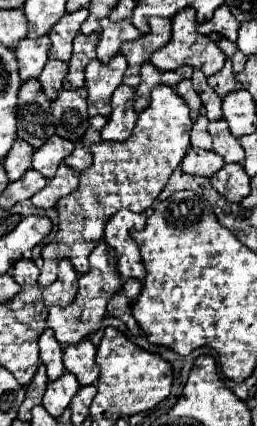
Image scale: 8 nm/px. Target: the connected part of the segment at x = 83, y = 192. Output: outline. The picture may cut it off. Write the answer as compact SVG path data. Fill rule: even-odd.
M159 84L151 90L151 104L137 118L137 124L131 136L123 142L99 142L91 146L93 164L79 174L79 186L75 192L67 194L57 202L59 212L59 230L55 242L43 246L43 268L39 274L41 286L47 286L57 278L55 262L69 258L77 274L89 270L89 254L93 246L103 238L105 220L121 208L131 212L145 212L153 200L159 196L163 186L167 184L171 172L181 164L183 156L189 150L189 132L191 118L189 106L183 96L177 94L175 88L167 84Z

